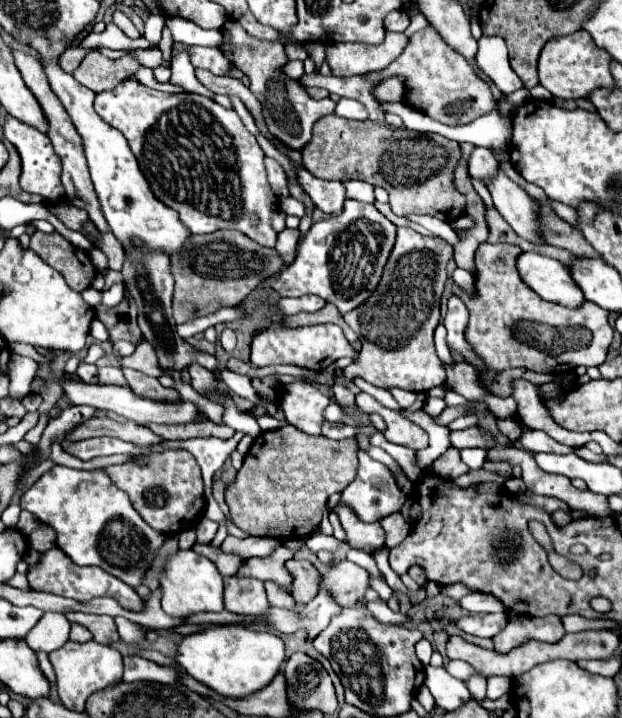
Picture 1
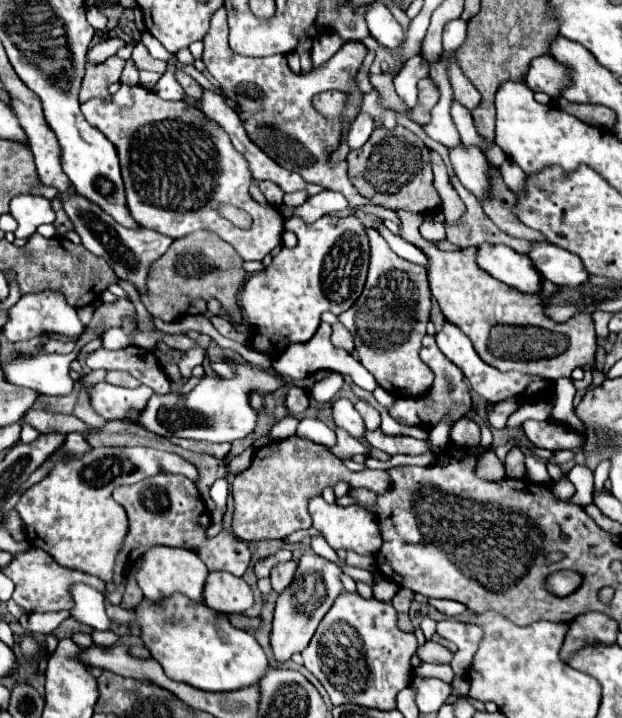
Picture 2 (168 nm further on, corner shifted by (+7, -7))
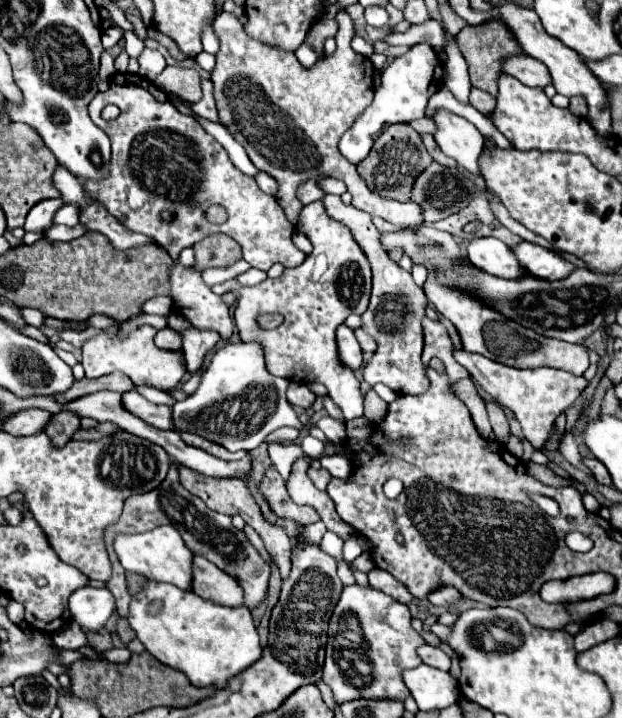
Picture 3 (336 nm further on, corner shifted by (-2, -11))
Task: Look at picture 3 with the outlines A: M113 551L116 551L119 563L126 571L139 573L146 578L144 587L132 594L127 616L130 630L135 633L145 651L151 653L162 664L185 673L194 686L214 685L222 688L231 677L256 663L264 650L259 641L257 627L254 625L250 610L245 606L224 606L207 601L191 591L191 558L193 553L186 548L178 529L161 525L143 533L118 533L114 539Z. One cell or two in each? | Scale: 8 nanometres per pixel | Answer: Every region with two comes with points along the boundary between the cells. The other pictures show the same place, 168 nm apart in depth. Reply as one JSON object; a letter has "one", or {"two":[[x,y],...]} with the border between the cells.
{"A":{"two":[[147,580],[153,579],[159,582],[167,582],[182,589],[190,590]]}}

